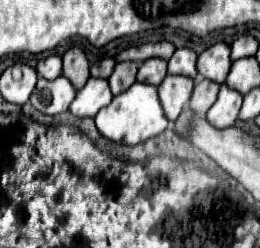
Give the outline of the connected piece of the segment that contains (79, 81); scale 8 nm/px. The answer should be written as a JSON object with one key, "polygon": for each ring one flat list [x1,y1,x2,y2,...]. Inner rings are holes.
{"polygon":[[71,47,63,55,63,75,73,83,75,89,81,89,89,75,89,61,79,47]]}

